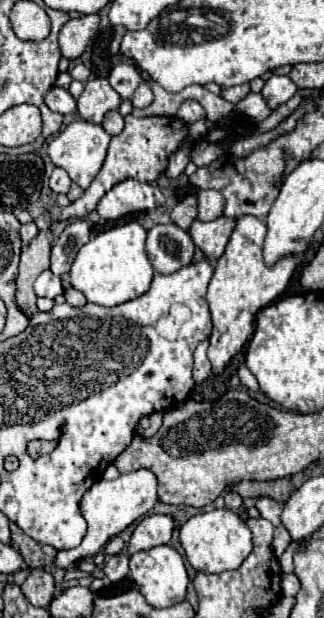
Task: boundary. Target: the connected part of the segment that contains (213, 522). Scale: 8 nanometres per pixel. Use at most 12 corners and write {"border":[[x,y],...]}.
{"border":[[200,512],[180,526],[194,570],[236,570],[252,534],[236,512]]}

